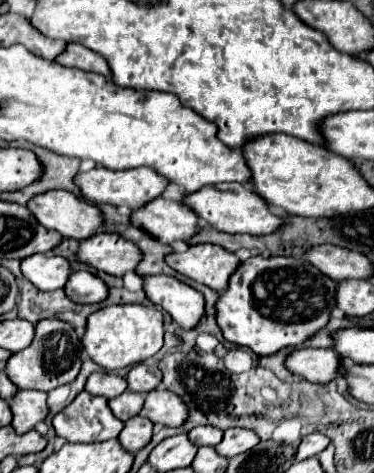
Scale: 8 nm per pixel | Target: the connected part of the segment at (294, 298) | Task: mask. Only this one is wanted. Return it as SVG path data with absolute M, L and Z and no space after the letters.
M249 257L229 277L229 285L219 293L215 319L223 337L247 347L257 355L271 355L283 347L299 345L317 329L325 327L335 307L337 283L321 275L317 267L295 257Z

